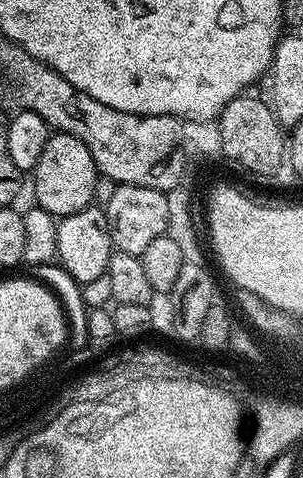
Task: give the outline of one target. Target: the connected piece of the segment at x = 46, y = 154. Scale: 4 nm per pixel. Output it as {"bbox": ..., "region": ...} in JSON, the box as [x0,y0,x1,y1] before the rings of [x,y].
{"bbox":[31,133,98,217],"region":[[[63,133],[49,134],[46,149],[42,149],[42,157],[38,157],[38,165],[31,179],[36,190],[35,206],[46,209],[46,213],[63,217],[93,206],[98,180],[96,162],[90,149],[86,149],[78,137]]]}

